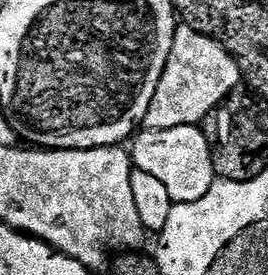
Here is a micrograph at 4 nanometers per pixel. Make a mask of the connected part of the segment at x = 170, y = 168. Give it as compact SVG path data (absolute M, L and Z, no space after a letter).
M200 125L166 130L142 129L132 142L131 157L134 167L156 176L166 186L167 196L171 196L174 204L203 200L203 196L207 196L207 192L213 187L215 175L211 148Z

